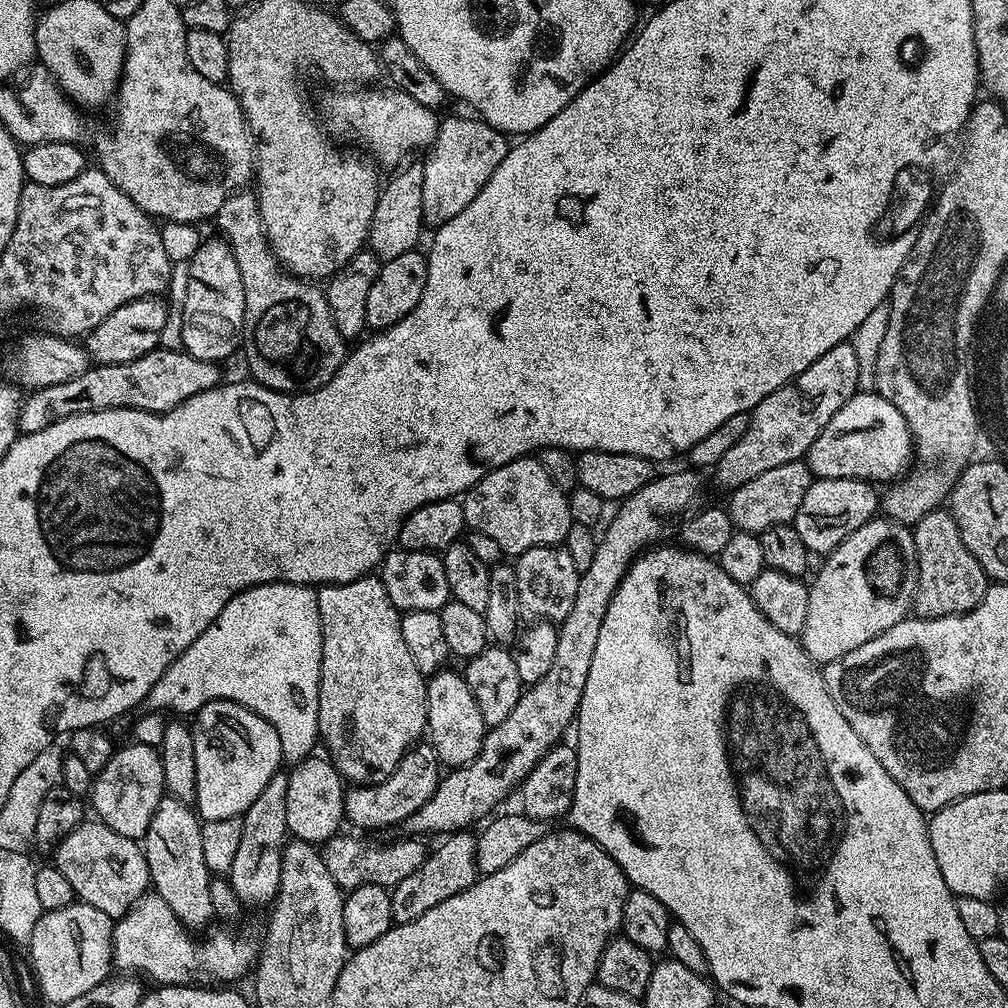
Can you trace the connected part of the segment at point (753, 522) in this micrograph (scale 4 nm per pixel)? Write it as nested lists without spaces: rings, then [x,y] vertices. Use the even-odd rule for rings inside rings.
[[[795,460],[782,466],[774,466],[774,470],[766,470],[766,474],[758,474],[758,478],[750,478],[744,484],[739,484],[731,489],[732,497],[726,501],[733,525],[742,532],[761,534],[772,526],[792,524],[813,479],[807,463],[804,460]]]

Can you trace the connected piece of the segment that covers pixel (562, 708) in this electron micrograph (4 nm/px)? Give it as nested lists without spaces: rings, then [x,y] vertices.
[[[685,469],[659,475],[642,486],[642,490],[627,496],[617,507],[620,509],[617,510],[616,517],[607,521],[608,529],[604,536],[602,532],[597,539],[590,570],[580,573],[574,610],[570,610],[563,624],[559,625],[554,666],[550,666],[546,678],[531,685],[521,695],[518,706],[510,710],[510,718],[506,718],[506,722],[498,722],[498,726],[485,731],[480,753],[463,768],[451,769],[441,779],[430,802],[426,802],[426,806],[419,808],[409,820],[404,821],[403,831],[408,831],[405,833],[451,834],[457,830],[471,829],[471,824],[479,825],[497,811],[495,808],[515,788],[517,791],[523,785],[536,763],[565,739],[564,731],[573,727],[576,709],[582,702],[582,690],[586,690],[586,674],[590,674],[590,662],[594,658],[594,646],[598,646],[602,618],[606,618],[608,603],[627,572],[630,561],[641,550],[649,547],[648,540],[656,540],[663,534],[667,520],[689,520],[705,507],[704,488],[699,477],[701,475],[693,469]]]

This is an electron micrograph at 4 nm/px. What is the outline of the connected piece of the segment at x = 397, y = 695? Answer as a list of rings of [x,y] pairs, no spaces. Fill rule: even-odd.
[[[379,575],[359,576],[345,584],[325,584],[316,597],[324,639],[319,739],[328,747],[332,763],[349,781],[381,784],[398,767],[404,753],[425,735],[426,678],[410,658],[400,629],[402,613],[390,602]]]

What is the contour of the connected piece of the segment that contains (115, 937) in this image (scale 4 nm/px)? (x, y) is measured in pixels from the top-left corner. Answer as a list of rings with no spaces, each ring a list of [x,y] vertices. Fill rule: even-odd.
[[[145,894],[140,897],[139,900],[136,901],[135,904],[132,905],[131,908],[129,908],[128,913],[125,914],[124,916],[119,917],[113,923],[112,925],[112,962],[113,965],[117,969],[121,968],[122,971],[121,973],[124,974],[132,974],[128,972],[141,972],[142,975],[144,976],[149,976],[150,979],[153,980],[153,985],[156,986],[184,986],[189,983],[188,980],[191,978],[191,976],[213,976],[214,979],[213,981],[216,982],[232,982],[228,980],[236,980],[239,978],[239,976],[244,976],[253,971],[255,969],[257,963],[258,963],[258,944],[256,941],[256,944],[254,941],[251,940],[250,937],[248,936],[236,936],[232,937],[230,933],[228,932],[212,932],[209,934],[208,937],[205,938],[204,941],[200,940],[195,940],[194,937],[191,936],[190,933],[188,932],[189,929],[186,927],[185,923],[183,920],[180,920],[176,915],[174,914],[174,910],[170,910],[170,906],[166,906],[166,902],[164,899],[162,899],[160,896],[157,896],[155,894]]]

